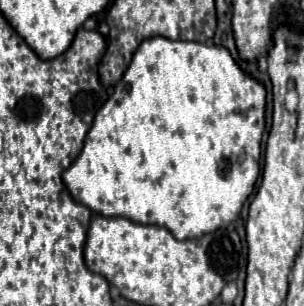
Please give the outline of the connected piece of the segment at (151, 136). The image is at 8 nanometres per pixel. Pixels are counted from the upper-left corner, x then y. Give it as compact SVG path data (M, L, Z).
M164 37L146 39L136 49L128 69L124 71L124 77L114 87L114 95L100 107L100 111L94 117L94 123L86 135L84 147L72 167L64 171L62 179L68 187L72 199L76 203L86 205L90 211L98 215L124 215L126 219L134 223L156 223L158 227L168 227L176 239L194 239L206 233L212 233L220 227L226 227L228 223L236 221L236 217L242 211L244 201L254 189L254 183L260 175L260 141L264 133L264 105L266 105L266 89L252 77L246 77L226 47L220 45L204 45L196 41L172 41Z

